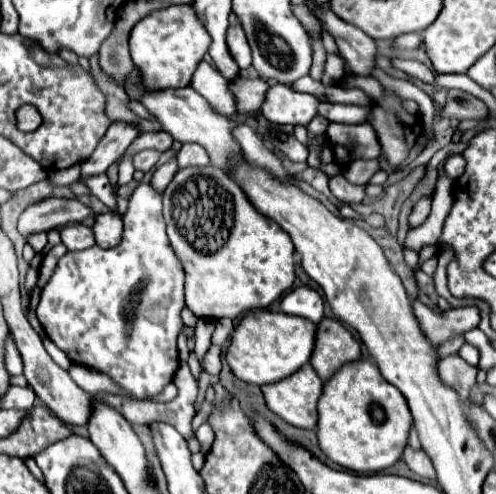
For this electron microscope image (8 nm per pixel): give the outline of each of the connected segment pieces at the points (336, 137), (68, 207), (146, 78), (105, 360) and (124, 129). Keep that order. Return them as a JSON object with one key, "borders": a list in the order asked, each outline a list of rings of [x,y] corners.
{"borders":[[[[330,123],[326,139],[330,141],[336,163],[340,165],[350,165],[356,159],[378,159],[382,155],[376,131],[370,123]]],[[[46,197],[32,203],[18,219],[18,231],[28,237],[36,231],[50,231],[64,227],[68,223],[80,223],[86,217],[92,217],[94,211],[80,203],[76,197],[72,199],[58,199]]],[[[170,5],[166,9],[156,9],[142,17],[130,31],[130,55],[134,65],[140,69],[146,89],[186,87],[208,47],[208,31],[196,17],[192,5]]],[[[140,183],[134,189],[128,211],[122,215],[122,219],[124,233],[116,247],[68,251],[58,261],[52,279],[41,291],[36,315],[47,336],[68,355],[74,365],[78,363],[112,377],[112,381],[116,381],[116,385],[120,385],[120,389],[124,389],[128,395],[146,401],[162,393],[178,369],[176,339],[178,331],[184,327],[180,311],[184,307],[186,273],[166,237],[162,195],[154,191],[150,183]]],[[[114,121],[110,129],[106,131],[104,139],[98,143],[96,151],[80,165],[82,167],[82,177],[90,177],[96,173],[104,173],[114,161],[120,159],[120,155],[126,151],[126,147],[136,139],[140,129],[136,125],[124,123],[124,121]]]]}

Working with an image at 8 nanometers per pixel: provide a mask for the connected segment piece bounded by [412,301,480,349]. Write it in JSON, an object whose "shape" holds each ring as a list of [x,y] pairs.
{"shape":[[[416,301],[412,305],[416,319],[420,321],[420,329],[432,345],[438,349],[444,341],[464,335],[466,331],[474,329],[480,321],[478,307],[460,307],[460,309],[446,309],[446,311],[432,311],[430,307]]]}

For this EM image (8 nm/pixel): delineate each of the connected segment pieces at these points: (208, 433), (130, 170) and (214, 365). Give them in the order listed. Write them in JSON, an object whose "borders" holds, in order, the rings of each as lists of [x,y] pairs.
{"borders":[[[[204,423],[195,431],[196,438],[200,441],[201,451],[204,455],[210,451],[215,435],[208,423]]],[[[127,155],[126,157],[123,157],[122,162],[119,165],[118,186],[128,184],[133,179],[135,169],[132,161],[132,156]]],[[[211,345],[204,357],[204,361],[202,361],[203,370],[210,373],[210,375],[218,375],[222,369],[221,353],[220,346]]]]}

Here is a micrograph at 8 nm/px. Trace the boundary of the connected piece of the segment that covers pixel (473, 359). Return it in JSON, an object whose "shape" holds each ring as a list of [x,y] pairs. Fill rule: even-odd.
{"shape":[[[464,343],[464,345],[460,347],[458,355],[460,355],[466,363],[470,363],[470,365],[478,365],[478,357],[480,357],[480,355],[478,355],[478,349],[476,349],[476,347]]]}

